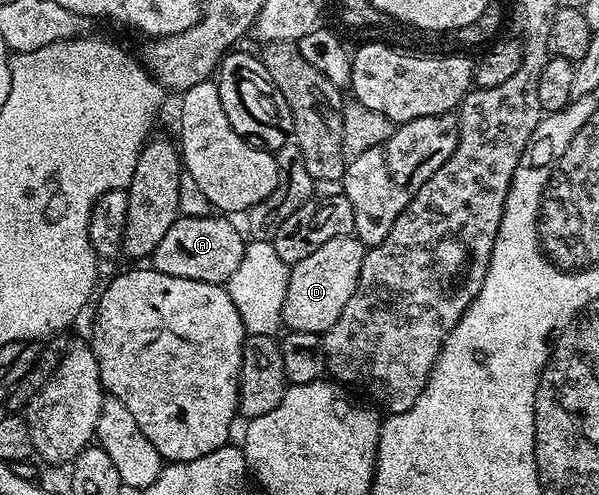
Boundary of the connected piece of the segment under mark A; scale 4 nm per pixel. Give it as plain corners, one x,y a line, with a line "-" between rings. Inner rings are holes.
222,214
208,216
184,216
179,215
178,221
164,234
160,246
156,246
152,257
152,266
164,274
172,274
172,278
192,278
196,282
212,282
213,284
225,285
227,280
236,274
236,266
240,266
240,258
244,258
244,250
247,241
242,240
238,228
233,224
233,219

